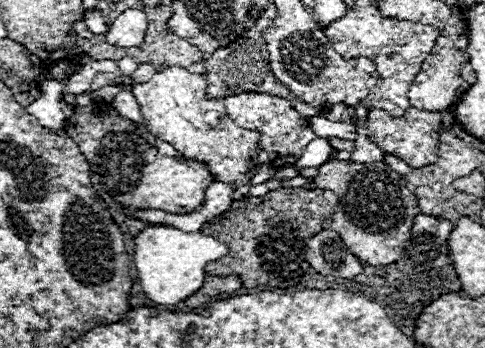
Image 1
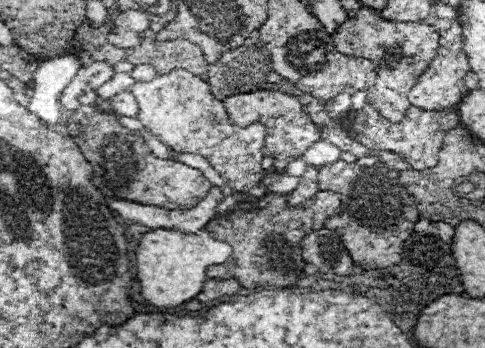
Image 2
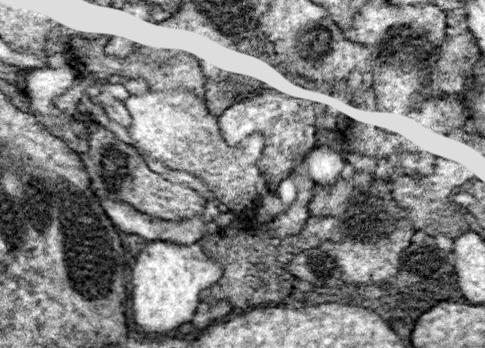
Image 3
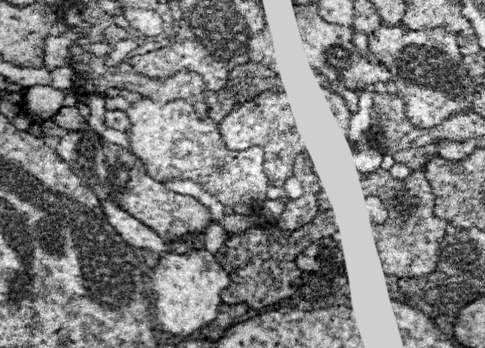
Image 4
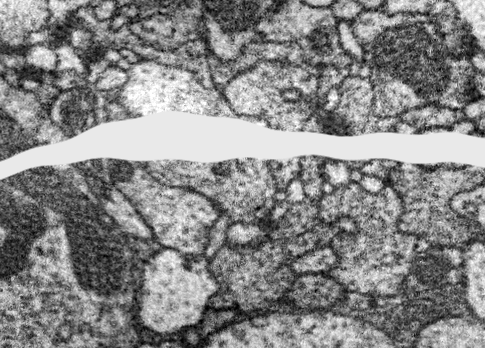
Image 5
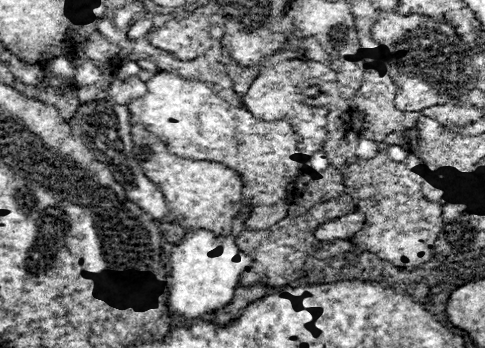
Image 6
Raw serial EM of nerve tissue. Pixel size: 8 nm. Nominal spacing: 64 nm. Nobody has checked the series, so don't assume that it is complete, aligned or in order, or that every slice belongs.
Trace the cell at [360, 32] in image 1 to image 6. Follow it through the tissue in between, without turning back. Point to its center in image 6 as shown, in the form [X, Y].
[430, 63]

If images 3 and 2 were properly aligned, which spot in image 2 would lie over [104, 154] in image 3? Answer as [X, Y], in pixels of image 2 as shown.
[107, 145]

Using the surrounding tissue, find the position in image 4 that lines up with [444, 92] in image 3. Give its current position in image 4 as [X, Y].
[470, 103]

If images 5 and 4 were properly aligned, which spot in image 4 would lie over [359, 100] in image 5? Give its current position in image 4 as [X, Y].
[391, 112]

